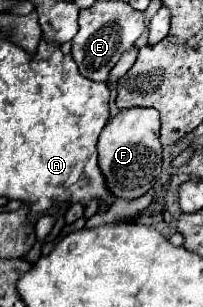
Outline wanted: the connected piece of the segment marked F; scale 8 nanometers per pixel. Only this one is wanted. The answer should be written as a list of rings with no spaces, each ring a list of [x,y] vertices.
[[[127,108],[109,118],[99,136],[99,166],[107,178],[107,188],[117,198],[137,198],[149,192],[161,176],[161,142],[159,142],[161,118],[155,108]]]

